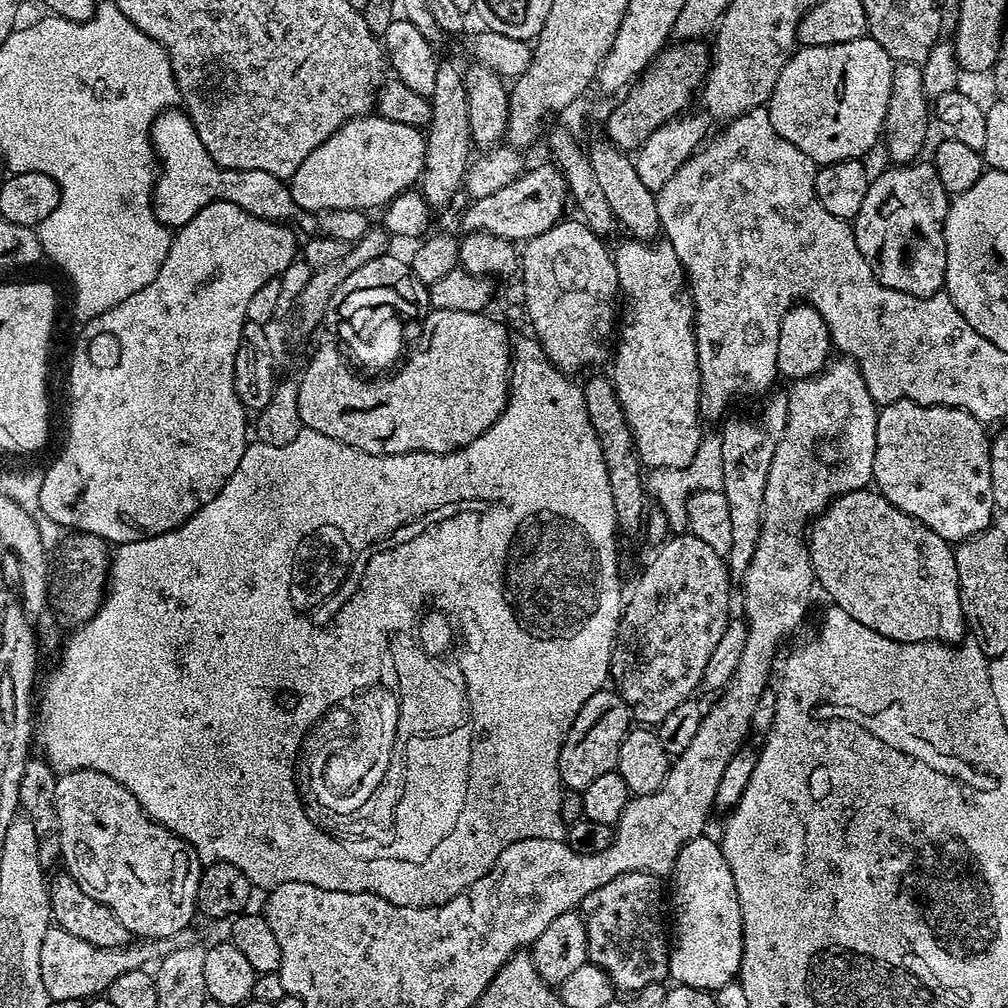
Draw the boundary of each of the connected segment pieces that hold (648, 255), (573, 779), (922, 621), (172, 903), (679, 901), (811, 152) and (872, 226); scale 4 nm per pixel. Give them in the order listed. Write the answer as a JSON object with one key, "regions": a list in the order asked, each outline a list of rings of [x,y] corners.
{"regions":[[[[631,238],[625,241],[625,244],[614,248],[620,292],[623,303],[625,300],[628,305],[625,308],[623,305],[622,308],[622,323],[618,328],[614,355],[610,360],[610,379],[632,431],[632,447],[636,449],[641,465],[648,470],[684,468],[694,458],[702,439],[700,367],[696,353],[692,293],[682,262],[668,243],[645,242]]],[[[601,690],[595,692],[590,698],[586,698],[558,754],[561,785],[565,789],[581,793],[586,786],[590,786],[590,782],[594,782],[594,778],[602,778],[602,774],[613,771],[618,762],[618,750],[629,730],[629,709],[617,691]]],[[[861,490],[832,501],[810,525],[808,553],[815,583],[824,587],[835,607],[846,610],[854,622],[903,644],[951,644],[965,639],[964,615],[958,590],[958,566],[953,545],[922,522],[898,510],[876,490]]],[[[83,768],[65,772],[56,781],[56,823],[60,838],[60,856],[67,875],[78,882],[94,902],[102,902],[126,926],[129,934],[148,942],[168,940],[176,936],[197,915],[196,895],[202,871],[202,861],[185,840],[154,822],[142,810],[138,798],[114,782],[110,774]]],[[[701,834],[686,842],[686,846],[678,850],[678,858],[670,873],[671,880],[672,904],[676,907],[676,936],[674,932],[668,953],[669,977],[677,985],[705,990],[715,990],[733,983],[740,975],[744,935],[734,876],[730,874],[730,866],[719,843],[715,839],[711,840],[708,834]]],[[[867,34],[854,42],[838,42],[830,46],[810,46],[809,48],[801,47],[799,50],[793,52],[790,59],[786,62],[786,66],[782,70],[782,74],[772,91],[772,96],[768,99],[766,105],[770,114],[770,122],[774,122],[774,130],[782,138],[786,138],[786,142],[798,146],[798,150],[802,150],[802,154],[810,157],[813,164],[817,166],[842,162],[843,160],[859,160],[867,157],[867,152],[875,146],[876,139],[881,139],[884,131],[886,110],[890,106],[890,78],[892,77],[893,63],[894,61],[890,58],[890,54],[886,54],[886,50],[882,50],[882,46],[878,46],[878,42]]],[[[920,163],[888,166],[885,172],[875,173],[851,225],[858,250],[876,281],[890,290],[932,296],[943,289],[946,278],[944,223],[950,193],[942,186],[936,167]]]]}

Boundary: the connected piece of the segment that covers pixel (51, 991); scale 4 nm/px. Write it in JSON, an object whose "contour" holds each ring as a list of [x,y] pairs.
{"contour":[[[49,927],[46,938],[42,938],[42,982],[48,991],[49,1001],[79,1000],[99,997],[107,993],[108,987],[123,972],[138,970],[147,965],[152,956],[153,945],[148,942],[130,942],[125,948],[99,948],[90,946],[90,942],[82,942],[82,938],[74,938],[74,934],[66,934],[66,930]]]}

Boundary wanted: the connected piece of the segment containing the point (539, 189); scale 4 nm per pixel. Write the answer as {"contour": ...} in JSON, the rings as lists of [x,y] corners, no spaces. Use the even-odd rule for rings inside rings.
{"contour":[[[555,163],[540,164],[537,168],[525,171],[523,174],[511,180],[502,190],[490,194],[486,198],[478,198],[469,203],[469,208],[465,210],[464,217],[461,218],[460,224],[464,227],[465,233],[470,232],[489,232],[495,236],[501,236],[503,240],[513,242],[527,242],[533,240],[538,234],[550,230],[555,224],[560,223],[564,212],[564,196],[566,197],[566,185],[564,177],[560,174],[560,169]]]}

